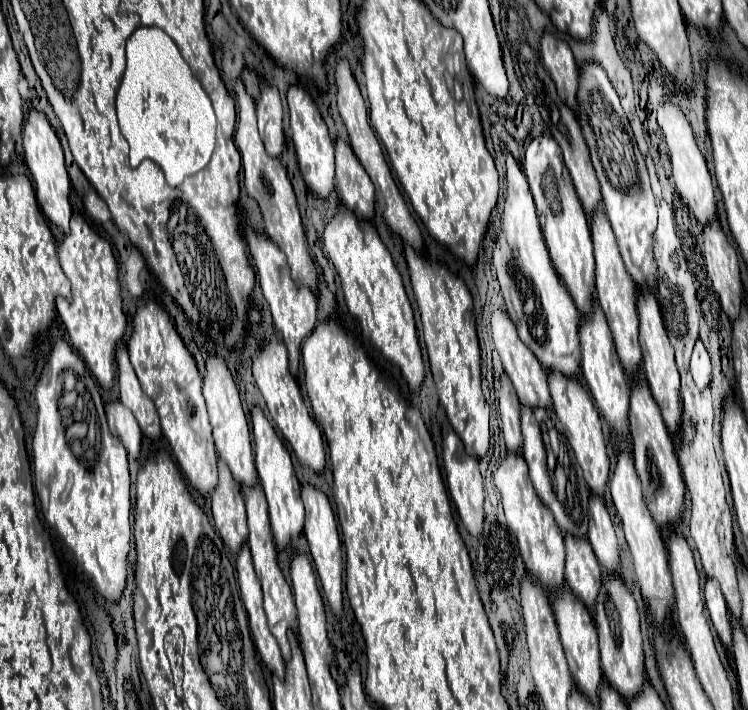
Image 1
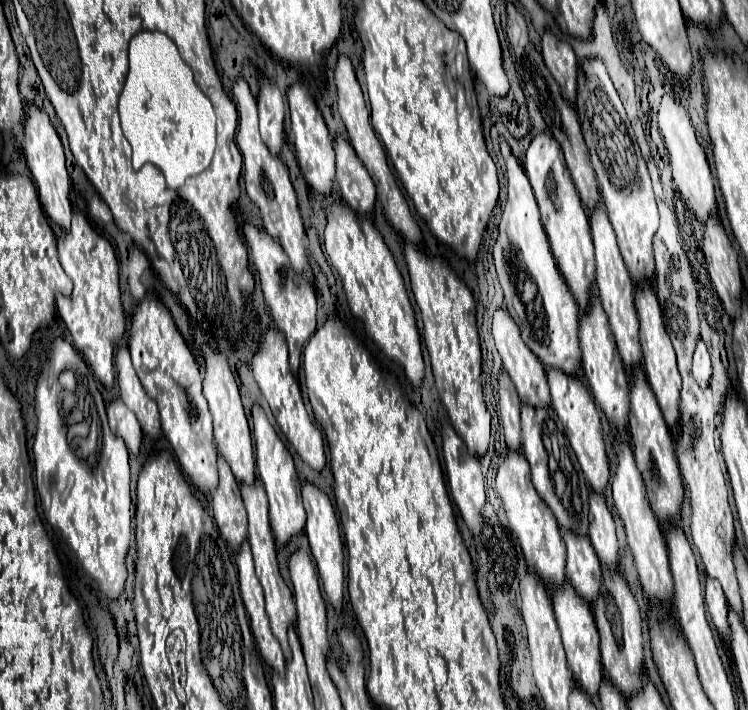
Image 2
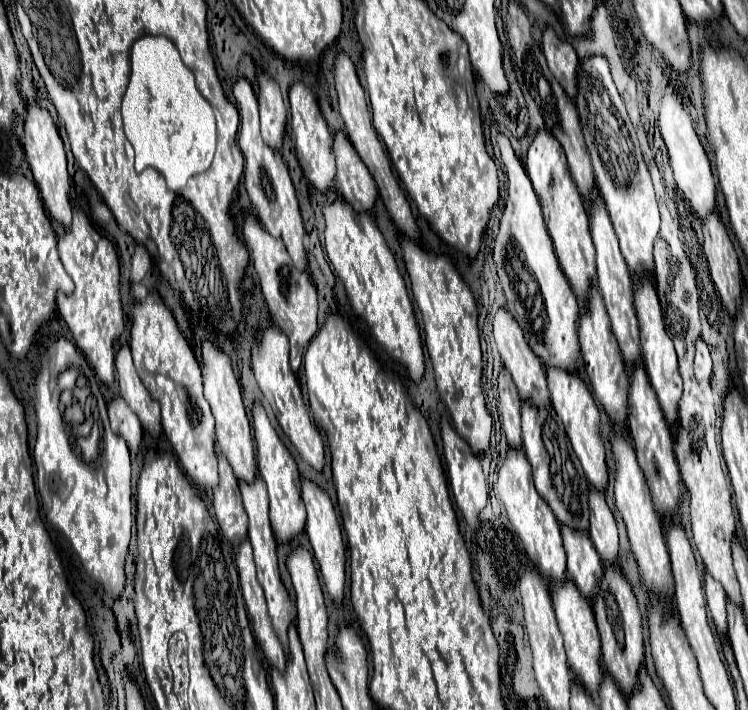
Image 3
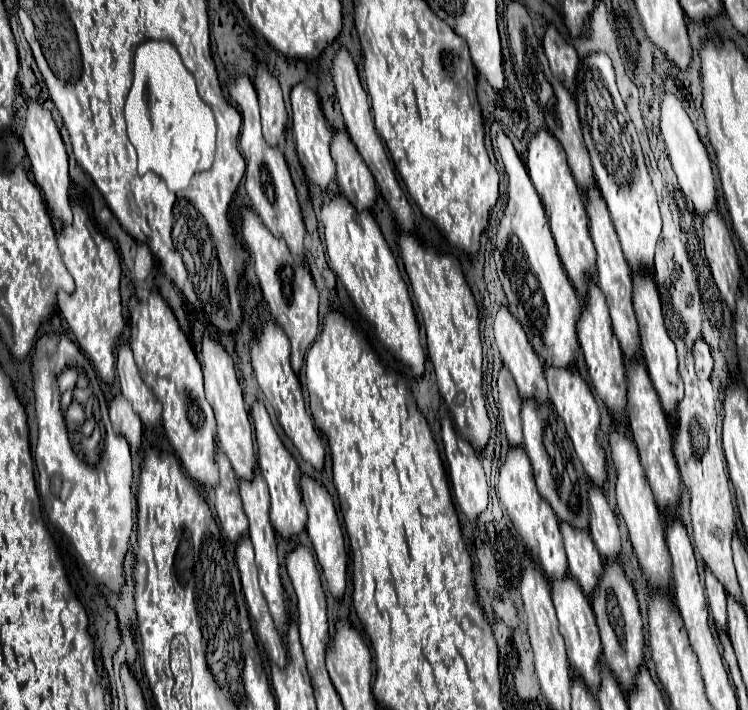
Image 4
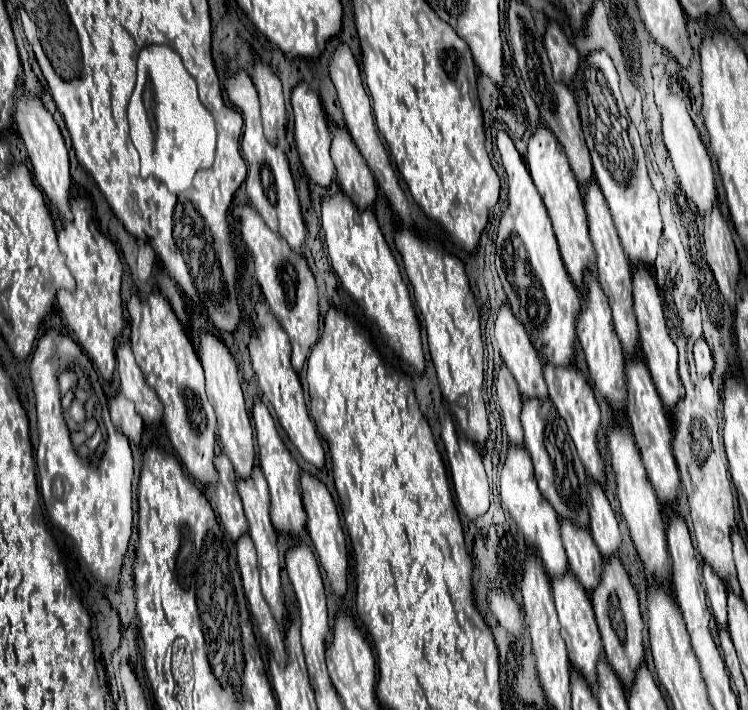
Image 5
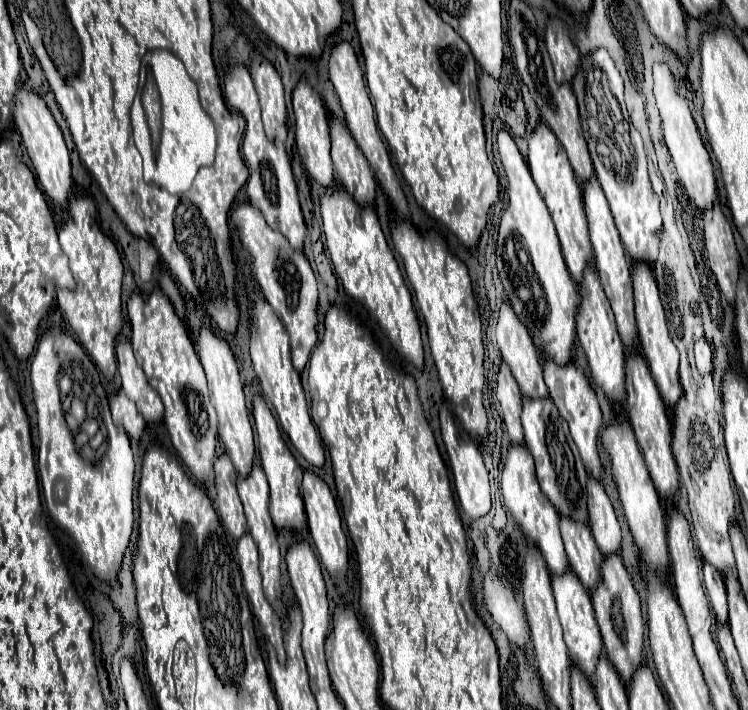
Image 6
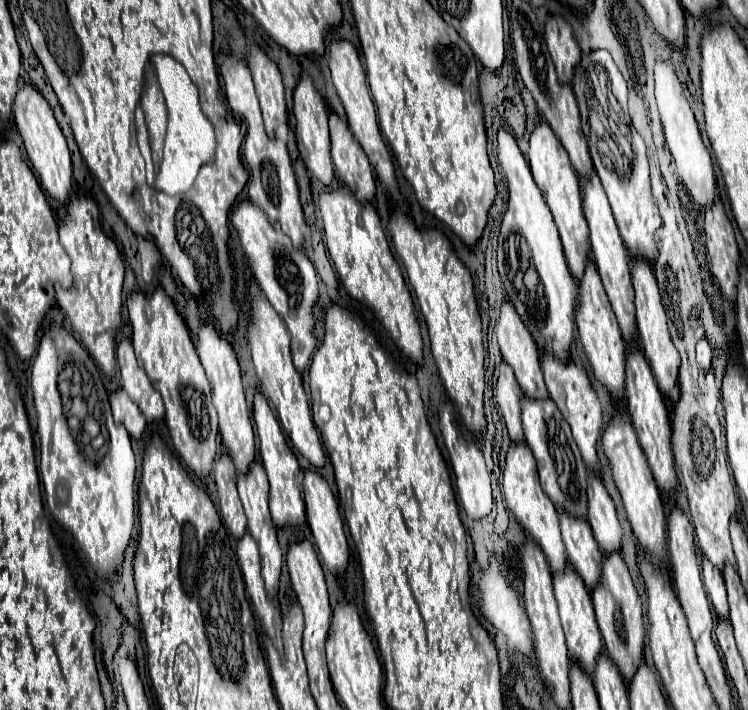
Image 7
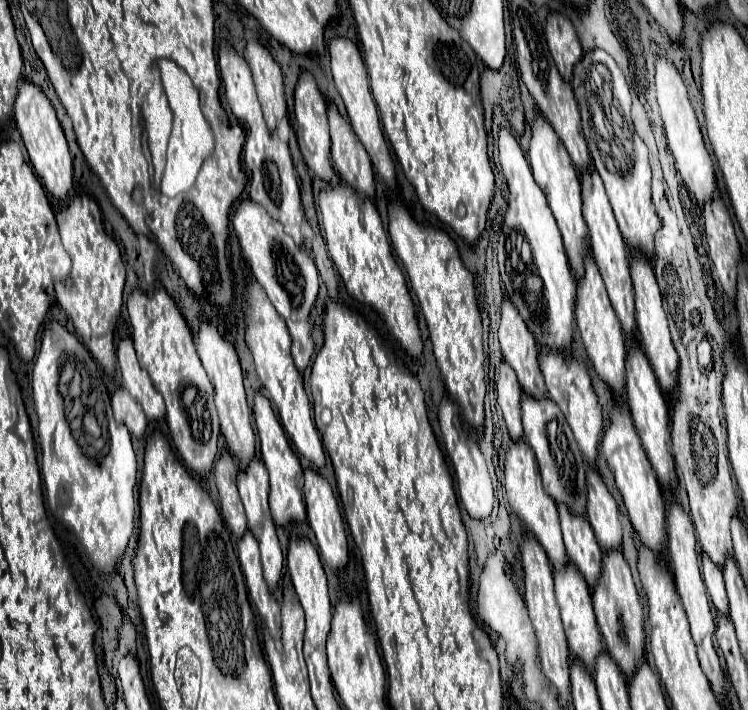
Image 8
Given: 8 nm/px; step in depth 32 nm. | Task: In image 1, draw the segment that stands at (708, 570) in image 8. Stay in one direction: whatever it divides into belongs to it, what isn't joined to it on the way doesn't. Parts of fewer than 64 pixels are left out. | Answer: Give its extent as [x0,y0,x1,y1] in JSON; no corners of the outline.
[704,578,732,654]

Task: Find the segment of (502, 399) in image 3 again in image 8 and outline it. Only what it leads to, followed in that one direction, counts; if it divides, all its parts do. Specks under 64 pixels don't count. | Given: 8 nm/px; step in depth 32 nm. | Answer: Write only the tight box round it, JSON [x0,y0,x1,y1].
[496,362,524,442]

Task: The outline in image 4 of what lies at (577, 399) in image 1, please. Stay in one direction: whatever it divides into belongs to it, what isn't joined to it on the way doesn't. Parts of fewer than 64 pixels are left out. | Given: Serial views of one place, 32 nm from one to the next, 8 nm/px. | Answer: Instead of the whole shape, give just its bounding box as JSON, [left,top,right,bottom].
[546,366,606,488]

